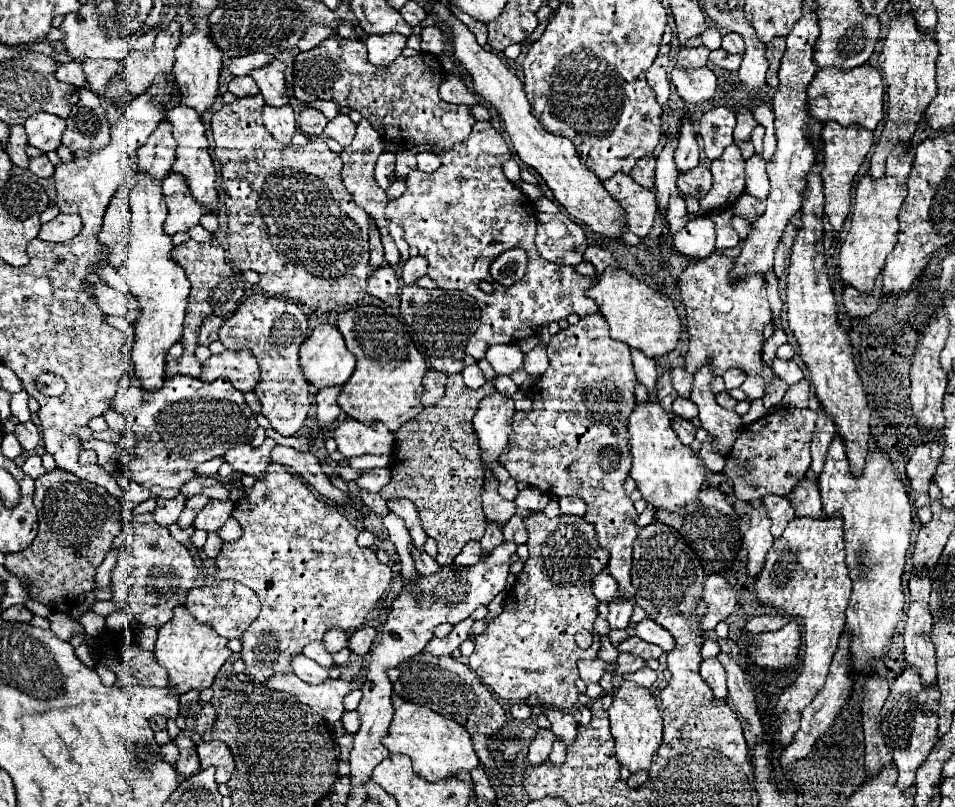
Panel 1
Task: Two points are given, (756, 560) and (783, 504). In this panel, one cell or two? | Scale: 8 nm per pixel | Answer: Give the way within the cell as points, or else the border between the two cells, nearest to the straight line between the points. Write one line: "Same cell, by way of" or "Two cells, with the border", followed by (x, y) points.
Two cells, with the border (762, 501), (763, 506), (766, 508), (767, 516), (771, 519), (770, 531), (771, 534), (774, 536), (774, 539)

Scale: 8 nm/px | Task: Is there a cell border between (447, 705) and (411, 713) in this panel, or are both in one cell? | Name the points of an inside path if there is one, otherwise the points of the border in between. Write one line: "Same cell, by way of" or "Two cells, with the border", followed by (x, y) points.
Two cells, with the border (394, 694), (401, 696), (403, 700), (411, 701), (413, 704), (429, 707), (437, 712), (437, 714), (453, 719), (467, 728), (480, 763)

